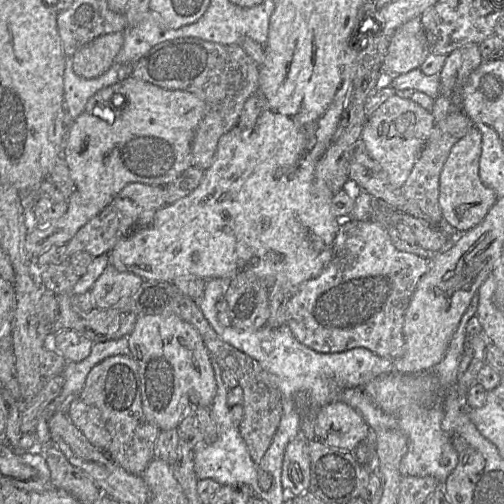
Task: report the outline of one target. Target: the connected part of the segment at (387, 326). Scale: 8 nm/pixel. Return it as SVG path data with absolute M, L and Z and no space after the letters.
M344 219L327 267L290 297L287 324L300 343L316 352L341 353L363 347L395 360L403 354L406 309L428 263L428 258L396 249L382 222Z

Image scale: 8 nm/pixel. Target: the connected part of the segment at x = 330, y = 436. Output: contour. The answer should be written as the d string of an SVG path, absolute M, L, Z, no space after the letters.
M340 400L324 405L317 416L316 439L335 449L353 451L371 432L362 415Z

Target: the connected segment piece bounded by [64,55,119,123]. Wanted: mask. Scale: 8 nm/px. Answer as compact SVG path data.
M72 56L65 59L64 102L69 123L85 111L86 103L100 89L118 82L119 66L114 62L102 75L86 79L75 74Z

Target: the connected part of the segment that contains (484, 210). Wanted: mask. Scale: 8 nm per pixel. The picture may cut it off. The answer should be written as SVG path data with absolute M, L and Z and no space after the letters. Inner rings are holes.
M472 127L451 148L439 179L439 205L442 217L459 233L477 226L496 203L494 190L485 186L479 177L479 161L482 150L481 132Z

